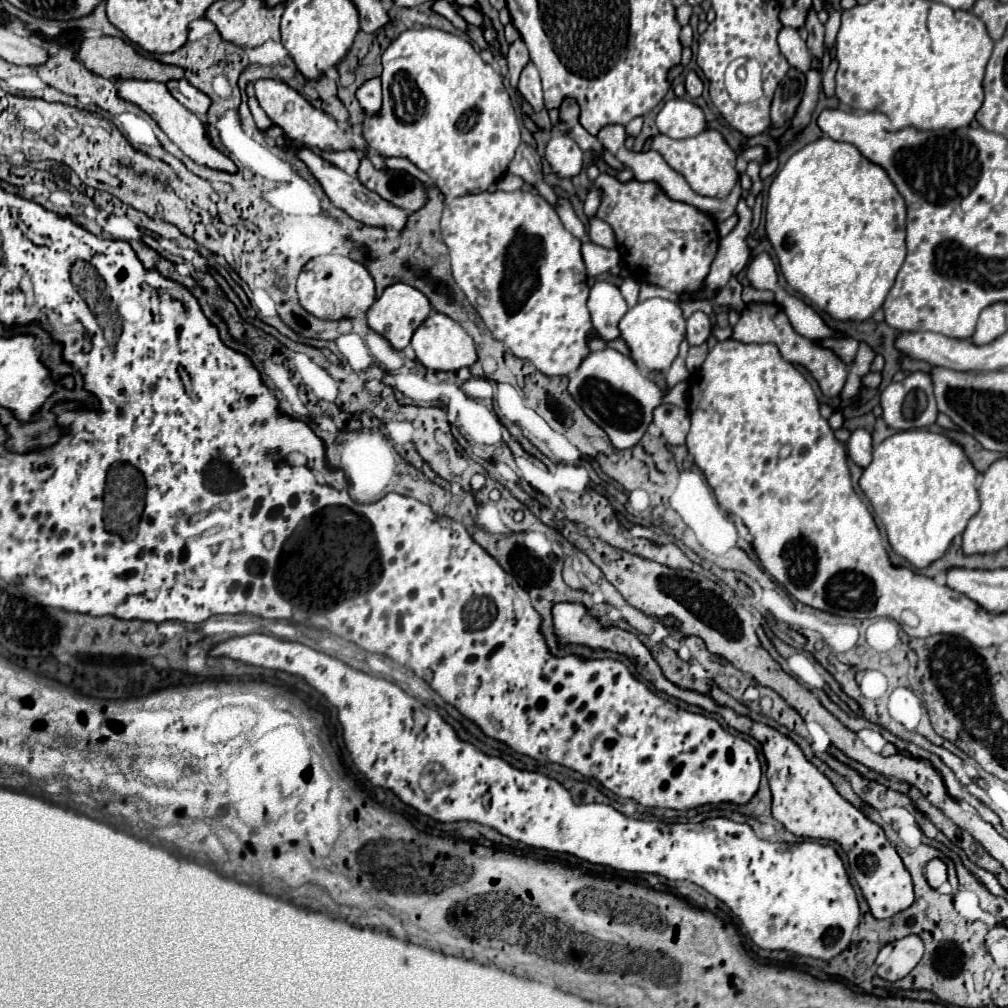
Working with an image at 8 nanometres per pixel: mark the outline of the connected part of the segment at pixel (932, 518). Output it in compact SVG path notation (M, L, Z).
M927 430L897 432L873 450L873 462L863 470L859 488L887 530L893 552L915 568L939 560L979 510L975 490L977 470L965 452L943 434Z

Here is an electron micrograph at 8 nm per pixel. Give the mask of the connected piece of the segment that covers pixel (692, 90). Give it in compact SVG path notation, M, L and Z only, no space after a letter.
M689 72L687 74L687 80L685 80L685 88L687 88L687 94L691 98L697 98L703 92L703 82L699 80L699 76L695 72Z

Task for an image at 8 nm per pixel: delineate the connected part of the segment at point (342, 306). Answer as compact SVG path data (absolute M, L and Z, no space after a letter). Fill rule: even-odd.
M321 254L317 258L311 258L297 280L297 292L299 292L299 304L303 310L313 314L321 320L341 320L341 318L355 318L361 312L367 312L367 308L375 300L375 284L369 272L345 258L345 256L333 256L333 254Z

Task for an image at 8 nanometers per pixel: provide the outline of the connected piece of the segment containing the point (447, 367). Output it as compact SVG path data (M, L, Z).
M431 312L431 316L415 330L411 338L411 348L417 354L417 362L421 362L425 368L431 370L445 370L445 372L457 372L459 368L469 368L477 362L477 352L471 336L463 330L463 326L455 320L451 320L445 314Z

